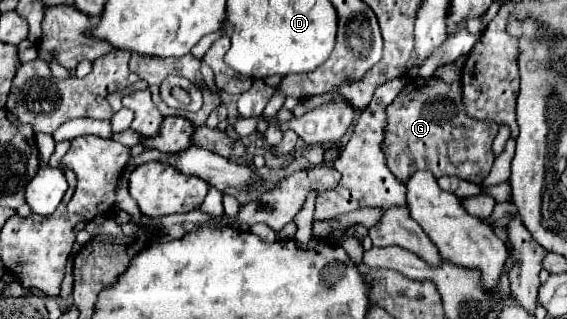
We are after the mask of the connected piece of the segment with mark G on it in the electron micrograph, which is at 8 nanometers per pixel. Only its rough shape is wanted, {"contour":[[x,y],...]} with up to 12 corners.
{"contour":[[413,79],[387,105],[381,149],[405,183],[439,171],[481,185],[493,121],[459,81]]}

